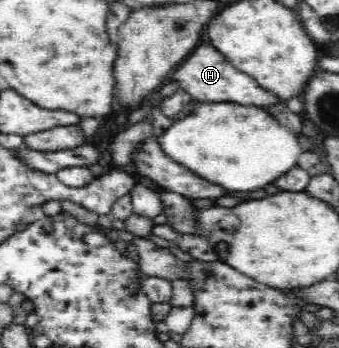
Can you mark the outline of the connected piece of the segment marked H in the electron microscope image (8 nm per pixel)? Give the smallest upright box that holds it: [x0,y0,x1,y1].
[170,44,279,107]

